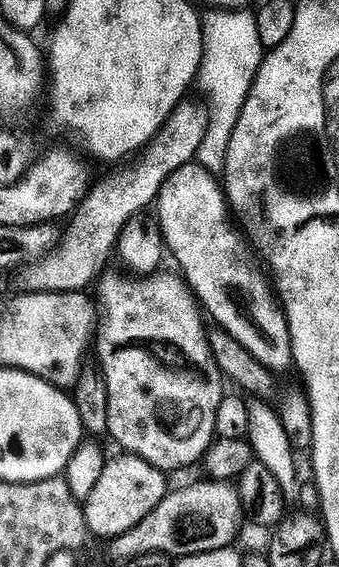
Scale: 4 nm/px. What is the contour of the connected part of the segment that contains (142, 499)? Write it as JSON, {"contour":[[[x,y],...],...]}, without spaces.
{"contour":[[[132,454],[117,455],[121,456],[106,463],[99,482],[90,496],[83,501],[85,521],[94,537],[116,538],[127,534],[135,526],[139,526],[139,522],[143,522],[143,518],[147,518],[147,514],[151,514],[155,506],[159,506],[159,502],[167,495],[166,473]]]}

